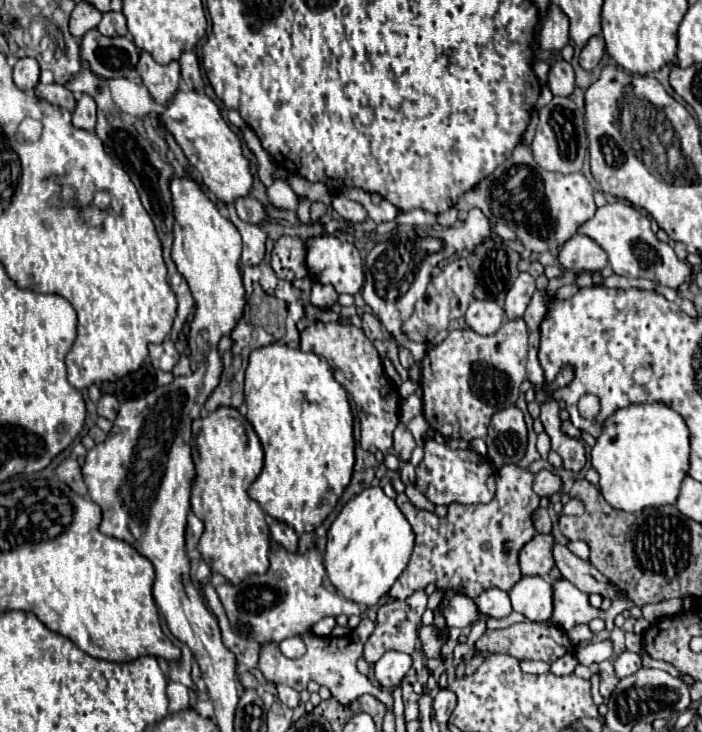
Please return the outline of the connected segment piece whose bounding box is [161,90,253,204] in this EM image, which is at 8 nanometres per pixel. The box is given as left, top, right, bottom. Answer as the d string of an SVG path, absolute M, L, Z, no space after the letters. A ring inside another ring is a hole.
M179 90L175 98L165 106L161 114L163 126L175 136L189 164L199 172L207 190L223 204L233 204L237 198L245 198L253 188L253 174L249 160L243 154L241 138L223 120L217 104L203 92Z

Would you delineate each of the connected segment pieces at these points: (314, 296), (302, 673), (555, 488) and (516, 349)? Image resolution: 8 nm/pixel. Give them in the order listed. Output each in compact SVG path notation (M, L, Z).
M313 282L313 288L311 288L311 304L315 308L331 308L337 302L337 298L339 298L339 294L335 292L333 286L325 286L325 284Z
M361 618L361 624L351 630L351 634L347 636L341 636L341 638L335 638L335 636L327 636L327 638L321 638L321 636L315 636L311 632L305 632L301 634L305 646L307 646L307 652L305 656L301 658L285 658L281 654L281 650L277 648L277 644L265 644L261 648L261 656L259 656L259 670L263 672L265 680L273 682L273 684L285 684L285 686L291 686L295 688L297 692L305 690L307 684L311 680L319 682L321 686L327 686L331 690L331 694L343 704L343 706L349 706L353 700L357 700L359 696L363 694L371 694L375 696L377 700L385 702L387 708L393 708L393 696L383 690L381 686L373 684L367 676L363 676L359 670L357 670L357 660L363 656L363 646L365 646L365 640L369 640L369 636L373 634L373 628L375 624L369 620L369 618Z
M541 470L535 474L535 482L533 482L533 490L539 494L539 496L553 496L557 492L563 490L563 482L561 482L561 476L551 472L551 470Z
M519 318L519 320L505 320L505 322L501 324L499 332L493 334L493 336L481 336L481 334L473 332L471 328L465 328L465 330L451 330L449 336L447 336L439 346L433 346L433 348L425 354L425 358L421 360L421 380L419 380L421 390L423 390L423 416L425 416L425 420L429 422L429 426L431 426L433 430L437 430L441 436L451 438L451 440L465 440L465 442L471 442L473 438L485 438L485 436L487 436L487 426L489 426L491 416L493 416L495 412L503 410L503 408L515 406L515 402L517 402L519 386L521 386L521 382L525 380L525 362L527 362L527 348L529 348L529 344L527 344L527 334L529 334L527 324L525 324L523 318Z

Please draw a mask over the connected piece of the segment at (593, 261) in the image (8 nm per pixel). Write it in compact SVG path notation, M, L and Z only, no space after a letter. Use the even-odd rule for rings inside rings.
M575 234L563 244L559 252L559 262L563 264L563 268L573 272L593 272L603 270L607 266L607 254L589 236Z

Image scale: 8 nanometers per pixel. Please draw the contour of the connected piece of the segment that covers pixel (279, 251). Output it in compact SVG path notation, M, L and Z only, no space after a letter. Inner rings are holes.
M291 238L291 244L275 244L271 252L271 268L283 280L305 278L305 244L301 238Z

